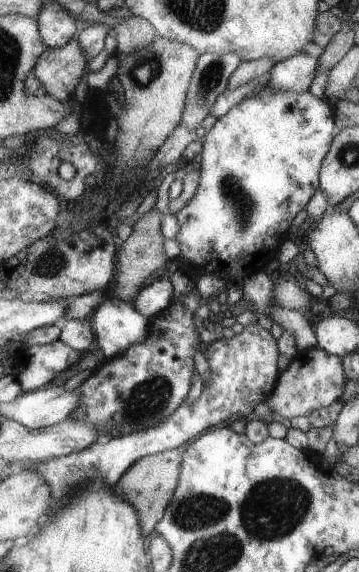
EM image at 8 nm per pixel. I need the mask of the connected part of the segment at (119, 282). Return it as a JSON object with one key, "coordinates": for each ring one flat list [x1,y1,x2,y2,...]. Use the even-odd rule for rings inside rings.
{"coordinates":[[154,207,146,214,143,214,137,222,133,222,131,236,123,242,121,251,117,254,117,275,115,288,111,290,110,296,121,300,121,302,132,303,137,294,143,290,145,280,153,277,159,270,165,269,169,258,165,253,165,236,161,232,162,214]]}

